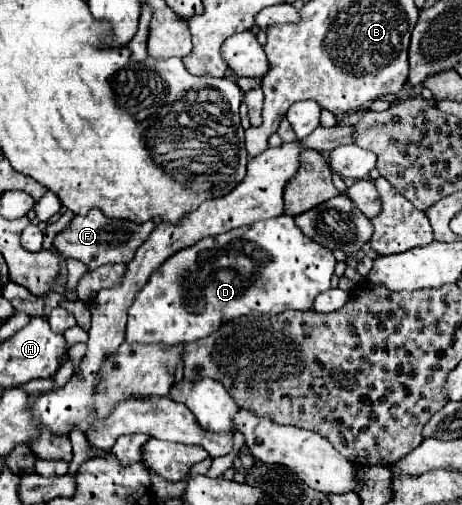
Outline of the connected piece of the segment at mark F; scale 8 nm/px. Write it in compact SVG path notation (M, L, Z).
M91 209L87 215L75 215L71 223L61 233L57 233L53 247L61 257L77 259L85 263L89 269L97 269L107 263L129 263L133 259L133 253L149 237L157 223L159 221L153 219L143 225L137 225L123 219L109 219L99 209Z

